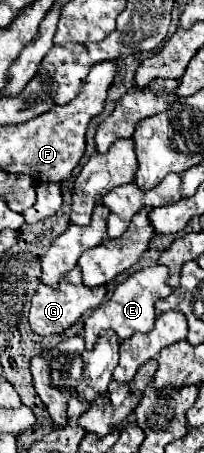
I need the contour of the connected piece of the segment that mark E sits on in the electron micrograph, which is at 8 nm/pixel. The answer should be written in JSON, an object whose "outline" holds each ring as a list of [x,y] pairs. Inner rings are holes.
{"outline":[[[160,265],[146,267],[146,269],[136,271],[134,275],[130,275],[84,321],[84,339],[92,339],[92,337],[98,335],[98,331],[104,331],[104,329],[112,329],[122,341],[124,339],[130,339],[134,333],[148,333],[148,331],[152,331],[154,321],[156,321],[154,303],[158,299],[166,299],[172,293],[172,289],[168,289],[168,285],[166,285],[166,279],[168,279],[168,269],[166,267],[160,267]]]}

